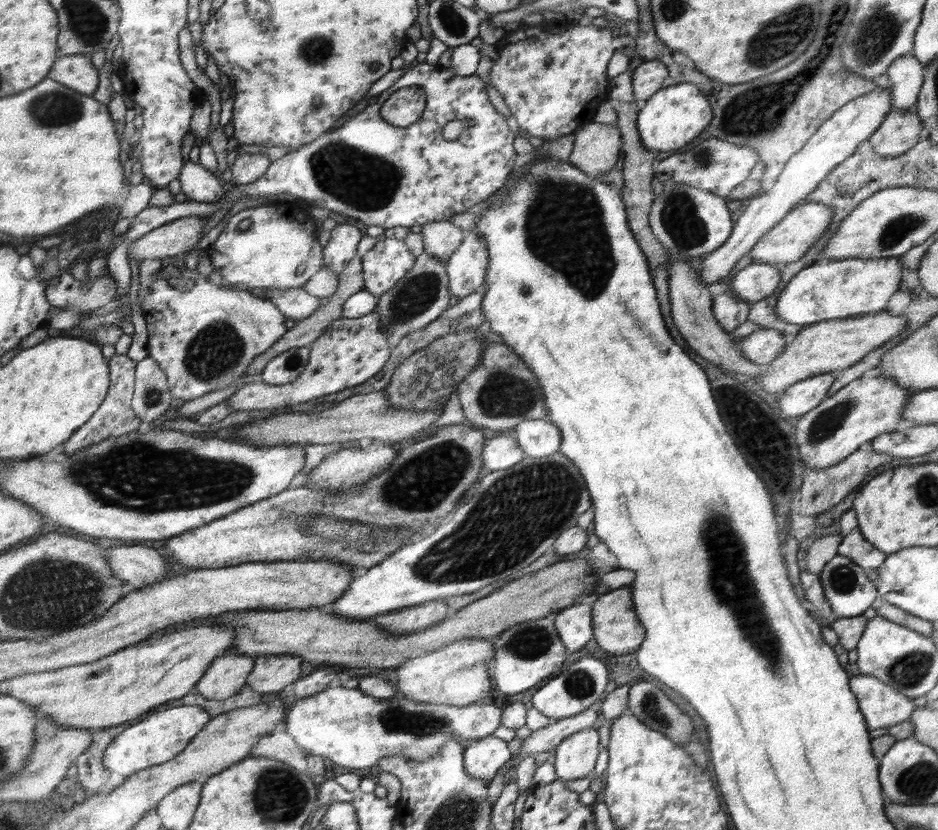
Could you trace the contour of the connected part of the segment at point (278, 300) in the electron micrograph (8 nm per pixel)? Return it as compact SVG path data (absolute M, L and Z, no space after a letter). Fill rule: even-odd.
M302 287L295 289L264 289L265 296L273 303L288 319L297 319L310 316L320 307L320 298L308 294Z

